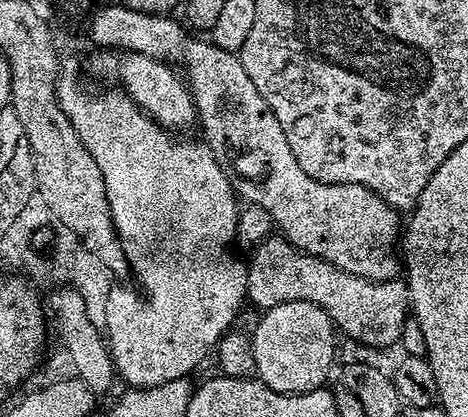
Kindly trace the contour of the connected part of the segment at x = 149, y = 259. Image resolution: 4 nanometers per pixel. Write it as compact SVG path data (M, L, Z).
M123 109L119 121L107 125L107 137L103 137L107 145L99 145L99 121L95 121L95 129L91 129L91 121L87 121L85 147L93 159L97 159L97 167L101 167L115 230L128 264L139 269L141 279L138 287L142 293L138 297L123 283L116 284L109 292L105 326L114 372L136 389L157 387L191 375L207 356L212 356L224 333L236 324L235 316L245 305L247 295L247 265L239 262L231 250L241 208L235 186L225 171L221 171L206 140L182 141L179 137L182 136L168 135L163 126L146 113L135 117L135 113Z

